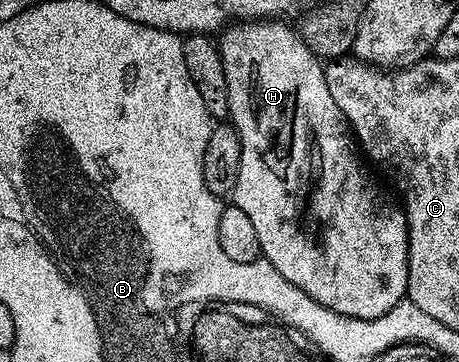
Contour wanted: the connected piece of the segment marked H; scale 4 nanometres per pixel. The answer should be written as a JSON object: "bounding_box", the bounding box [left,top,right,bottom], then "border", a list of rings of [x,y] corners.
{"bounding_box":[218,18,408,320],"border":[[[265,18],[262,20],[241,20],[232,22],[227,25],[219,33],[218,43],[220,46],[220,57],[222,58],[222,70],[226,70],[226,90],[230,90],[230,110],[228,115],[230,123],[236,129],[238,138],[242,142],[242,162],[238,162],[238,182],[233,186],[230,193],[231,203],[238,206],[238,210],[244,211],[250,218],[250,223],[254,225],[254,230],[258,234],[258,246],[263,259],[270,262],[270,266],[274,266],[274,270],[278,270],[278,274],[282,274],[282,278],[286,278],[286,282],[294,282],[294,286],[298,286],[298,290],[306,290],[306,294],[310,294],[310,298],[314,298],[314,302],[318,302],[322,306],[326,306],[330,310],[334,310],[338,314],[346,314],[350,318],[362,318],[363,320],[373,320],[382,314],[386,314],[390,310],[394,310],[394,306],[398,306],[400,300],[405,299],[408,294],[408,219],[404,213],[403,207],[395,199],[387,200],[382,193],[376,189],[376,184],[372,181],[370,173],[364,169],[365,161],[362,159],[361,149],[358,147],[358,141],[353,133],[352,127],[348,125],[348,119],[342,114],[342,110],[338,110],[338,102],[334,102],[334,98],[330,94],[330,86],[326,86],[326,74],[324,73],[325,65],[322,63],[321,57],[310,50],[310,46],[306,46],[303,36],[295,27],[291,28],[291,23],[283,22],[278,18]]]}

